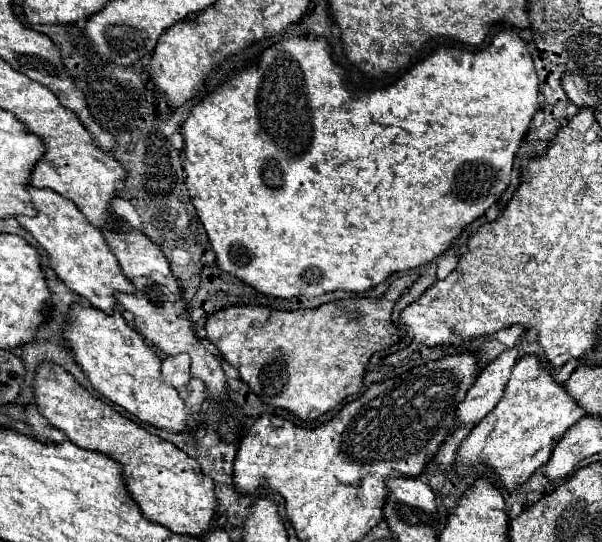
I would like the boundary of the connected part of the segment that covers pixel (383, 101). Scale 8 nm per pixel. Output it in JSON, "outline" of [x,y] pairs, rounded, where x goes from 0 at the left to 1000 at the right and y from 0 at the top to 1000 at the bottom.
{"outline":[[[831,57],[807,90],[791,98],[734,87],[681,124],[648,161],[635,164],[575,161],[571,135],[551,113],[545,79],[538,72],[468,72],[435,98],[429,120],[392,135],[382,149],[369,153],[355,172],[339,179],[319,201],[302,234],[302,308],[309,315],[306,341],[346,430],[349,456],[359,470],[359,489],[422,530],[429,541],[472,552],[495,544],[525,548],[558,533],[605,541],[638,522],[658,500],[698,493],[734,470],[751,452],[751,441],[761,437],[777,411],[801,400],[807,386],[831,367],[847,338],[854,286],[877,242],[887,208],[894,205],[890,175],[894,142],[884,105],[874,90],[874,79],[850,57]]]}

